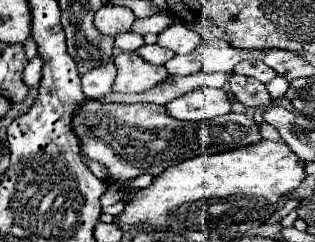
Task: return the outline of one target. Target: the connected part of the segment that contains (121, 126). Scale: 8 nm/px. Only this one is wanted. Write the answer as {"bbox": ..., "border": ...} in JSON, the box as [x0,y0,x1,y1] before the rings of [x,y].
{"bbox":[71,98,261,192],"border":[[[85,98],[85,102],[75,110],[71,118],[71,128],[79,140],[81,152],[107,168],[107,190],[111,192],[117,184],[123,184],[129,178],[141,174],[161,174],[167,166],[173,166],[175,162],[183,162],[199,154],[235,150],[261,140],[259,122],[251,120],[247,114],[231,112],[223,118],[213,118],[207,122],[179,122],[167,114],[165,106],[103,104],[95,98]]]}

